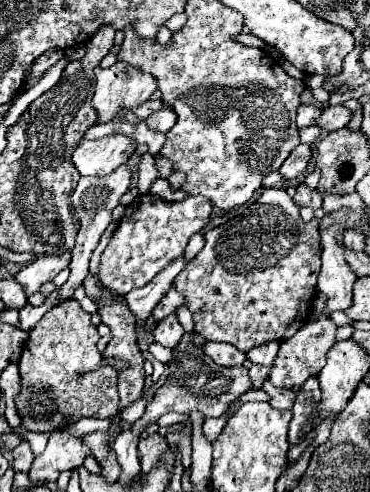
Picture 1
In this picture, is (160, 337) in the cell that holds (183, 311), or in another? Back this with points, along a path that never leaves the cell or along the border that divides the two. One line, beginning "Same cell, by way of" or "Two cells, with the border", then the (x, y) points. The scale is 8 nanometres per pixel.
Two cells, with the border (177, 316), (180, 325), (184, 329), (184, 333)

